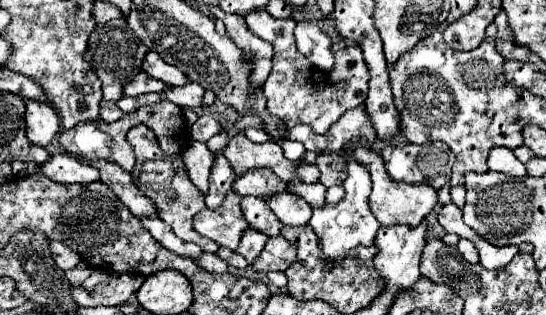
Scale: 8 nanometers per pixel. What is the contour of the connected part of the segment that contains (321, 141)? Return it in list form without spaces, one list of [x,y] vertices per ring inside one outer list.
[[[359,105],[343,113],[343,117],[329,129],[327,135],[311,133],[307,125],[295,125],[287,129],[287,139],[303,143],[305,149],[313,153],[333,153],[333,151],[341,151],[345,143],[355,139],[365,139],[373,143],[377,139],[377,131],[371,125],[365,105]]]

